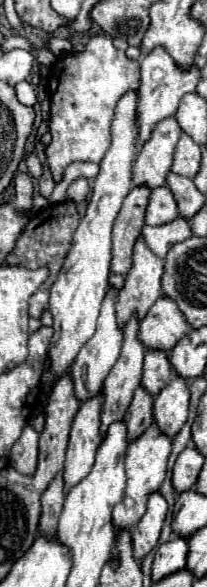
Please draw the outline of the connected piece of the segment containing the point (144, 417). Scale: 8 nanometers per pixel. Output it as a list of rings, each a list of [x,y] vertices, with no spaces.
[[[143,386],[135,390],[133,402],[123,420],[127,422],[129,442],[139,438],[153,424],[153,396]]]

